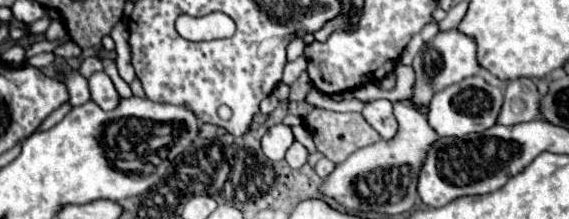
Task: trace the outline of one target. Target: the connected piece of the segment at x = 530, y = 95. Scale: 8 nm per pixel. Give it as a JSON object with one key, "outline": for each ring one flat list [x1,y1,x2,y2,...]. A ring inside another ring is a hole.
{"outline":[[515,79,505,91,505,103,501,109,499,125,517,125,531,119,537,119,537,101,539,93,531,79]]}

